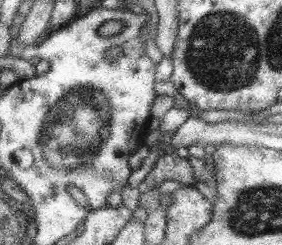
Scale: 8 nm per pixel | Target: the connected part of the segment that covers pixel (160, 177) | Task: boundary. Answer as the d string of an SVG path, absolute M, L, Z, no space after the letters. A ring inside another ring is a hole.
M175 153L158 155L144 180L138 184L138 192L147 193L153 187L159 187L163 181L178 181L191 186L194 179L192 179L192 168L187 158L181 158Z

